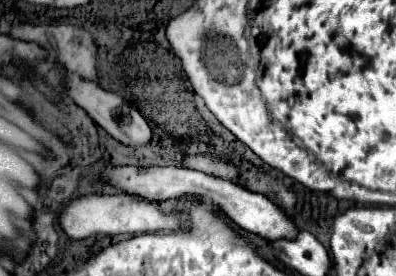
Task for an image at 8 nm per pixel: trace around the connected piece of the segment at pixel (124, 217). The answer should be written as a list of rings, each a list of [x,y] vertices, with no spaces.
[[[89,194],[75,198],[65,206],[65,210],[59,216],[59,224],[63,232],[73,240],[83,240],[91,236],[117,236],[117,234],[145,234],[145,232],[175,232],[181,230],[183,220],[181,214],[175,212],[161,212],[157,208],[157,202],[147,202],[137,196],[129,194],[115,194],[115,196],[99,196]]]

